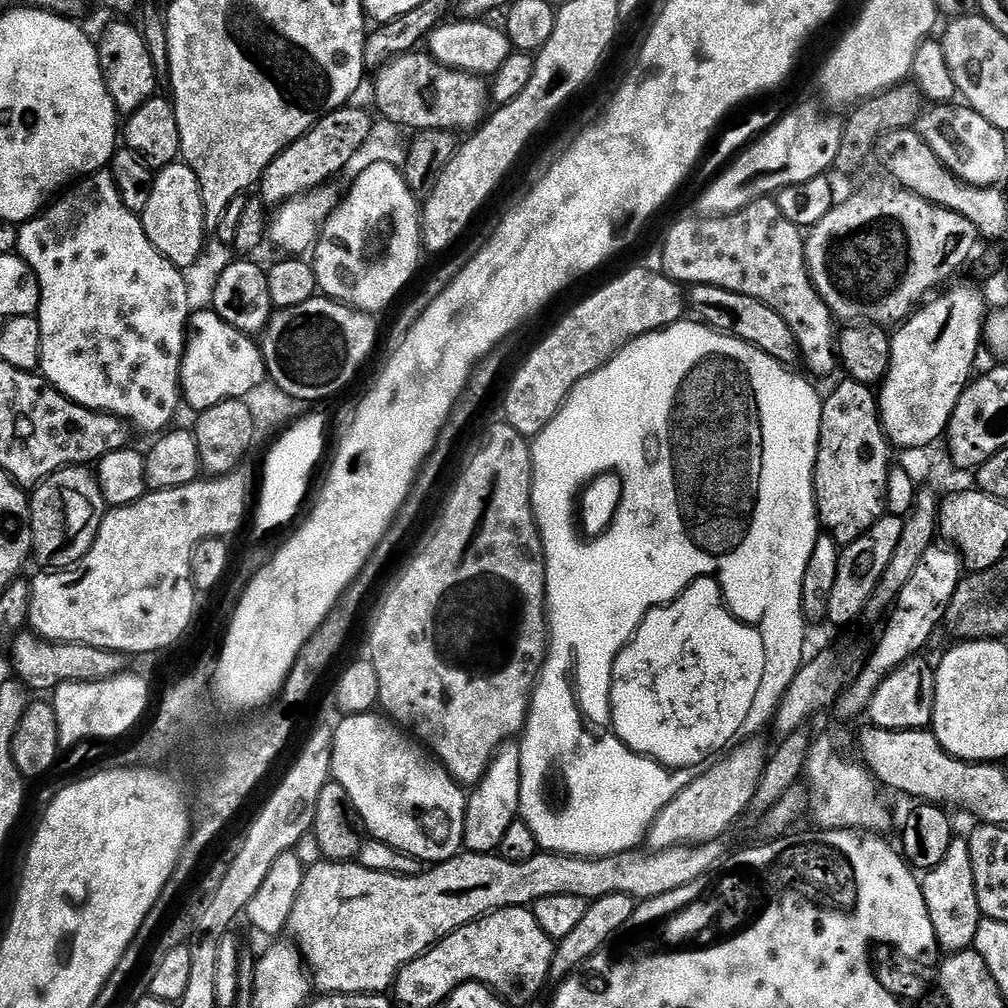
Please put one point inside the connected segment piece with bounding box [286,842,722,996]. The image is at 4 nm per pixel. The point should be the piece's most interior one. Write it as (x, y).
(355, 928)

